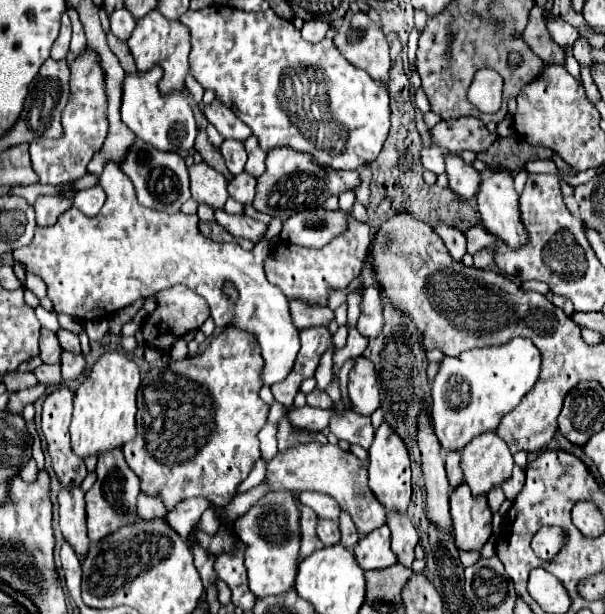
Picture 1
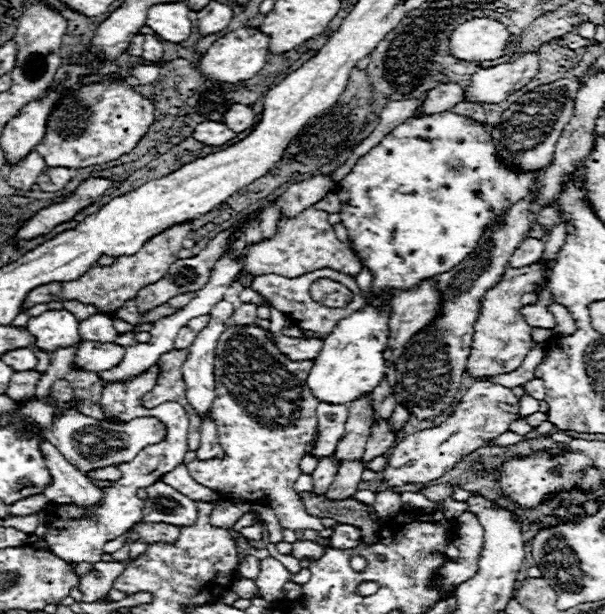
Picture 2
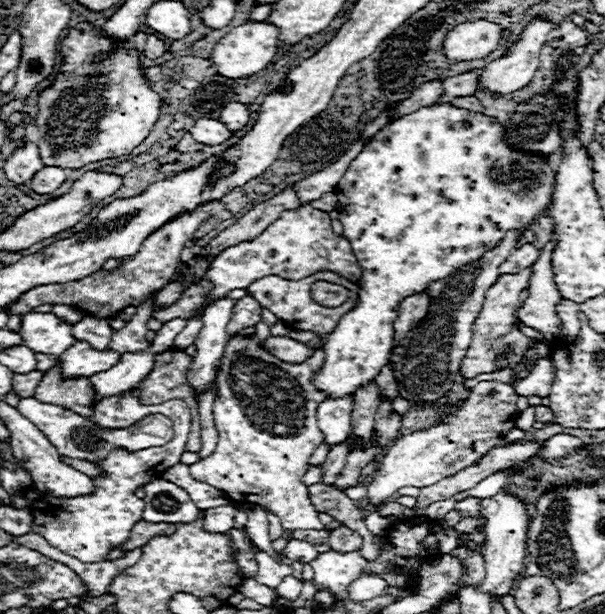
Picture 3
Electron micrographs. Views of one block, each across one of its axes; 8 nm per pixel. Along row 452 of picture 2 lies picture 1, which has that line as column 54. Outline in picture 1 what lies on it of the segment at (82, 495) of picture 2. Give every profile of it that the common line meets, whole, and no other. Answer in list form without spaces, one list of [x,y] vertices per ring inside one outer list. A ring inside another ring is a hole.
[[[64,14],[64,16],[62,16],[60,36],[56,38],[56,42],[54,42],[54,46],[52,46],[52,58],[54,58],[54,60],[64,60],[64,58],[66,58],[68,46],[70,46],[70,36],[72,36],[72,24],[70,24],[68,14]]]

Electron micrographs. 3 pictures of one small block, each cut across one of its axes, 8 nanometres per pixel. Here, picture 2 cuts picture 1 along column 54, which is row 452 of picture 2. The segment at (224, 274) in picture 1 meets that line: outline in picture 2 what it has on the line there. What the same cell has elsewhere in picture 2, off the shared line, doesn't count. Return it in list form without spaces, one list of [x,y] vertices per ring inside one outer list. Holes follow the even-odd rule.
[[[228,326],[228,330],[220,336],[218,342],[218,356],[216,356],[216,398],[212,402],[212,418],[218,426],[218,438],[220,446],[226,452],[224,458],[212,458],[206,462],[190,462],[188,470],[190,476],[216,492],[220,492],[224,498],[242,498],[246,502],[264,500],[268,502],[282,528],[288,530],[324,530],[320,518],[314,518],[306,512],[300,494],[296,494],[294,484],[300,470],[300,460],[308,454],[312,454],[316,446],[316,432],[318,432],[318,420],[316,420],[316,406],[318,398],[310,392],[306,386],[306,378],[314,366],[314,362],[292,362],[286,356],[282,356],[274,342],[270,342],[272,334],[266,330],[260,330],[258,326]]]

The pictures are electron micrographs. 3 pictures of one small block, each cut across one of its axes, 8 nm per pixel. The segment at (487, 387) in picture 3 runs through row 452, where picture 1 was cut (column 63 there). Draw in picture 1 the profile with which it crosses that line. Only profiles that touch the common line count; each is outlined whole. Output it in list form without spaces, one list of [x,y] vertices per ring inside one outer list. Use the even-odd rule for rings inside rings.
[[[62,384],[54,390],[50,390],[50,394],[44,398],[44,406],[42,406],[42,432],[48,442],[48,452],[52,456],[54,472],[62,486],[70,486],[70,484],[80,486],[88,474],[84,462],[80,462],[80,458],[76,458],[76,454],[72,454],[72,448],[70,448],[68,426],[70,426],[70,416],[72,416],[72,400],[74,400],[74,392]]]

